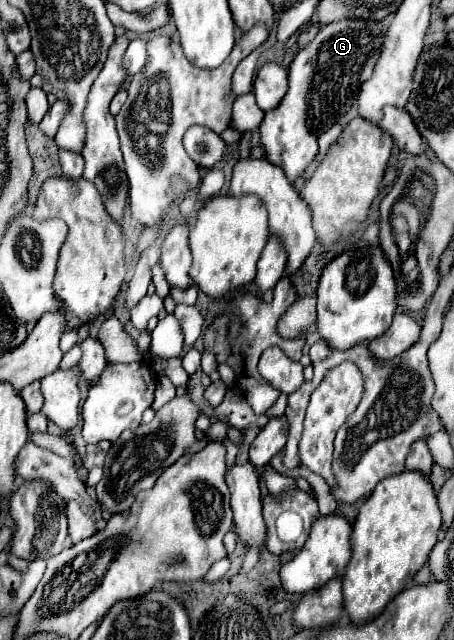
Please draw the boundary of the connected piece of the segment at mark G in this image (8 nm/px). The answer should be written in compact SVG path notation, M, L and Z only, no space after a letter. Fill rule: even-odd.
M338 20L338 22L322 26L318 36L294 56L294 62L290 64L290 70L288 70L290 88L288 88L286 96L282 98L282 102L274 110L266 112L266 116L260 124L260 144L264 148L266 160L280 166L286 172L290 182L296 182L304 174L308 164L316 158L318 136L324 130L328 130L342 114L346 114L350 104L358 98L362 82L366 82L366 78L370 78L374 64L376 64L376 58L380 56L382 36L384 36L384 32L380 30L378 22Z

